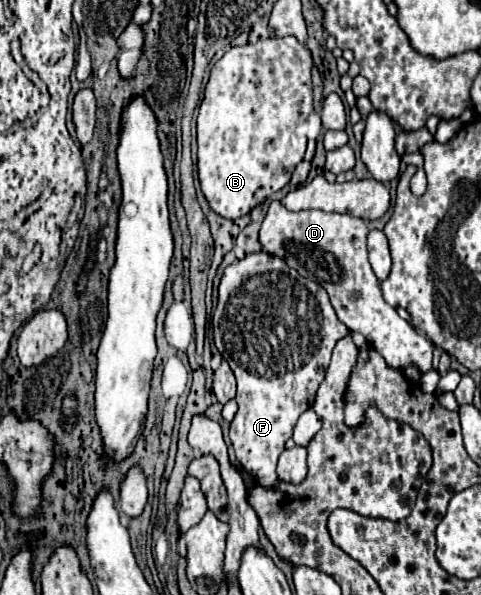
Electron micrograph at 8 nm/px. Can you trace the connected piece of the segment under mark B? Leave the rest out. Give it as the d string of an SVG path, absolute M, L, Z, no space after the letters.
M292 35L266 37L266 39L258 39L256 43L248 43L248 45L242 45L242 47L232 47L210 69L210 77L208 77L208 83L206 83L206 89L204 89L204 99L202 99L200 113L198 113L198 161L196 161L196 167L198 167L198 179L200 179L202 193L204 193L206 201L210 203L210 207L218 215L228 217L228 219L238 219L238 217L250 213L256 205L264 203L272 193L276 193L278 189L282 189L290 181L296 165L302 161L304 151L306 151L306 137L298 135L296 127L302 125L308 119L308 115L312 113L312 109L314 109L312 107L312 79L310 79L310 71L312 71L312 53L310 53L310 49L304 43L300 43Z

